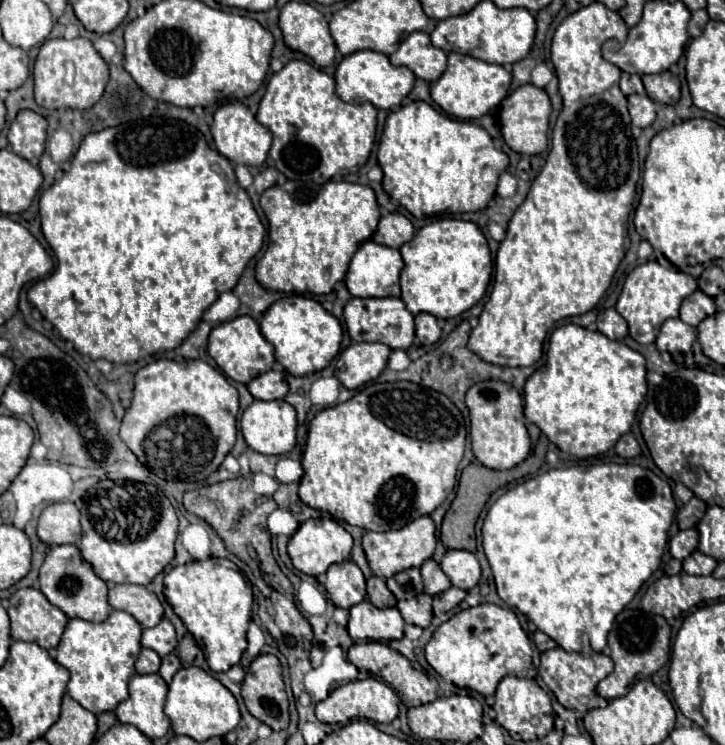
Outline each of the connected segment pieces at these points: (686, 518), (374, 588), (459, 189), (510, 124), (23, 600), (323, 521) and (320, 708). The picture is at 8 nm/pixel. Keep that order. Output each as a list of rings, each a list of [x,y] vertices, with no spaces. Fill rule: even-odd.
[[[692,498],[688,504],[684,504],[684,506],[678,510],[678,516],[676,516],[676,522],[678,522],[680,530],[694,528],[694,526],[702,520],[706,508],[708,508],[706,502],[702,502],[702,500],[698,500],[698,498]]]
[[[378,576],[368,578],[368,600],[376,606],[376,608],[388,608],[388,606],[396,606],[396,598],[394,594],[388,590],[386,582]]]
[[[410,102],[390,112],[378,144],[378,166],[384,172],[382,186],[386,194],[398,200],[414,218],[428,218],[434,214],[464,214],[484,210],[488,200],[496,194],[498,176],[508,168],[508,156],[496,150],[488,132],[472,122],[450,118],[434,110],[426,102]]]
[[[524,84],[516,88],[510,96],[500,102],[498,120],[506,144],[518,154],[540,154],[548,146],[548,118],[550,118],[550,98],[542,88],[534,84]]]
[[[20,588],[10,596],[8,616],[12,622],[12,640],[34,642],[46,650],[56,648],[68,616],[50,604],[36,588]]]
[[[330,516],[306,520],[290,536],[290,542],[288,542],[288,556],[292,558],[294,568],[304,572],[304,574],[310,574],[310,576],[324,574],[328,570],[328,566],[348,560],[350,558],[350,550],[352,550],[352,536]]]
[[[378,678],[352,680],[344,686],[338,686],[336,690],[330,692],[330,696],[326,700],[316,704],[316,718],[326,724],[348,722],[352,718],[366,718],[366,720],[372,720],[378,724],[382,724],[382,722],[388,724],[398,716],[398,704],[400,704],[400,700],[398,700],[396,692],[388,684],[380,682]]]

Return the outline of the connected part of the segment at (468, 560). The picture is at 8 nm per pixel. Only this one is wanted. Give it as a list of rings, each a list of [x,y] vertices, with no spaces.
[[[448,550],[440,562],[442,572],[448,576],[452,586],[470,590],[480,580],[478,558],[468,550]]]

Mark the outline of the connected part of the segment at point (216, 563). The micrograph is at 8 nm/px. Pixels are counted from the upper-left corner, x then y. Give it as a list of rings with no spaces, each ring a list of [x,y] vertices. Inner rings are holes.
[[[208,558],[176,566],[164,576],[164,596],[188,632],[202,644],[206,662],[214,672],[226,672],[240,662],[246,650],[246,630],[254,598],[250,582],[240,574],[234,562]]]

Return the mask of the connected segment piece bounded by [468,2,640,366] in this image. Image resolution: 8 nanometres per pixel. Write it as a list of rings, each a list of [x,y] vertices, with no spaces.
[[[592,2],[570,14],[554,32],[552,64],[560,80],[564,106],[552,128],[552,150],[546,164],[534,178],[526,200],[518,206],[506,228],[506,238],[500,242],[494,288],[484,304],[478,326],[470,332],[468,348],[484,362],[498,366],[532,366],[542,356],[544,338],[554,322],[584,314],[596,306],[630,246],[626,222],[640,178],[638,152],[628,132],[630,116],[626,96],[618,86],[622,70],[600,54],[600,46],[608,38],[626,38],[626,34],[628,28],[618,12],[600,2]]]

